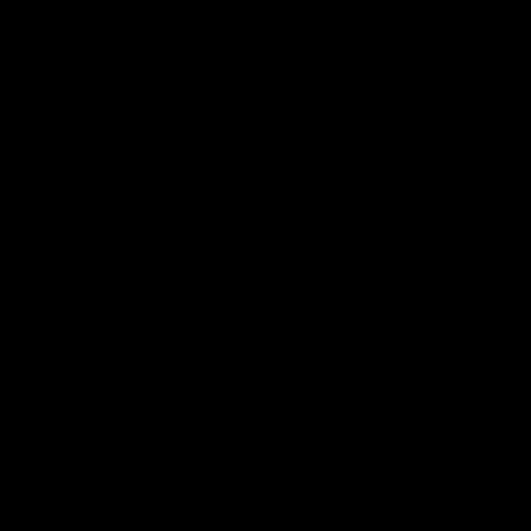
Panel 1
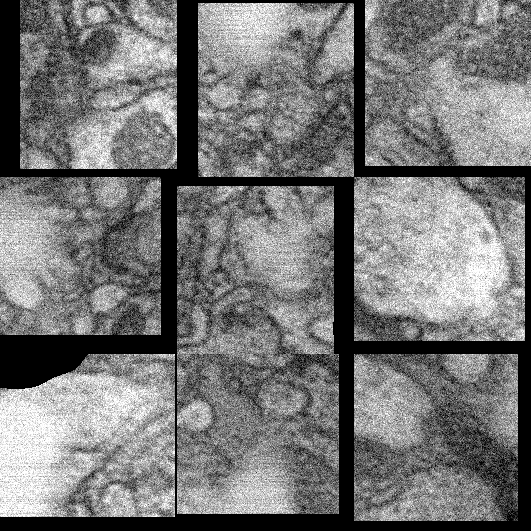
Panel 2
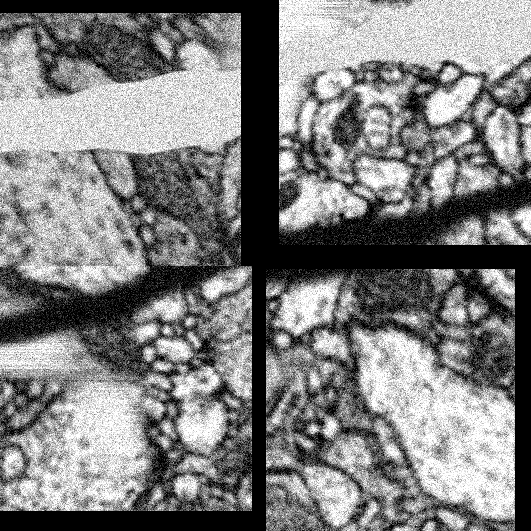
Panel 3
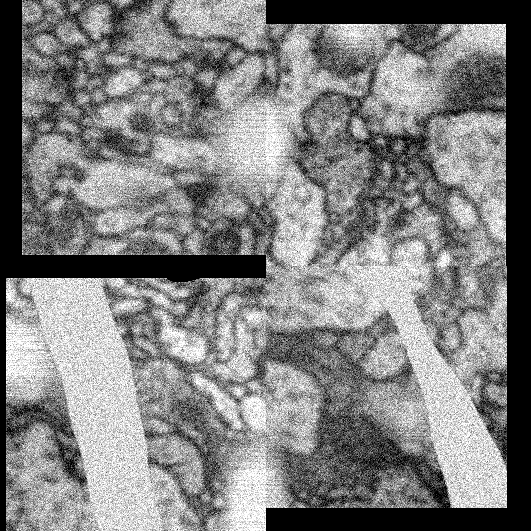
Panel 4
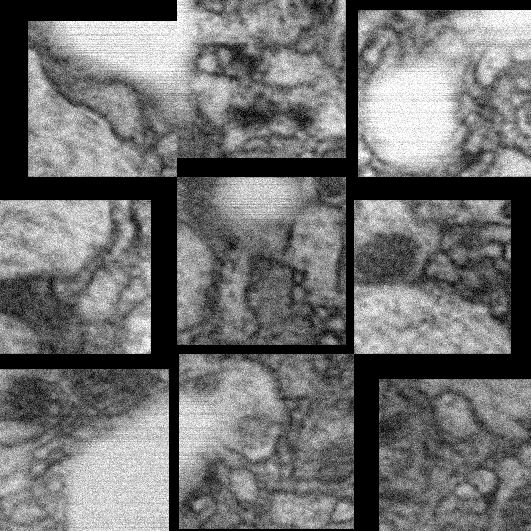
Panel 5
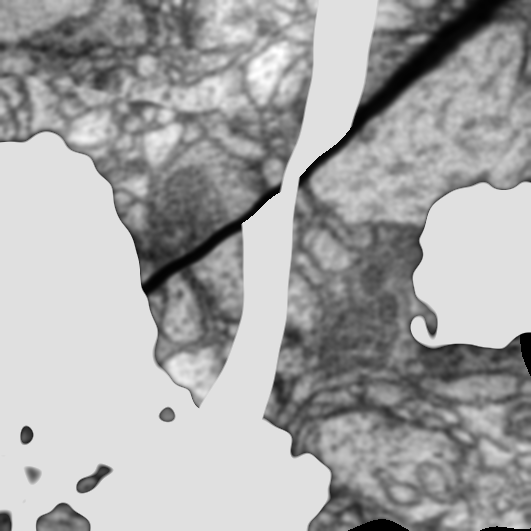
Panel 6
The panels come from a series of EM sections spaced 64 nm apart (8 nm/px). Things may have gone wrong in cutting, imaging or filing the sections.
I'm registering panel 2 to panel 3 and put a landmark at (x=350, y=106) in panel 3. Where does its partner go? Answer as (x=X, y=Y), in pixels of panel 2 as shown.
(x=127, y=315)

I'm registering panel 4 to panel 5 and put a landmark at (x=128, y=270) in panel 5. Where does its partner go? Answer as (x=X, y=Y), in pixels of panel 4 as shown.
(x=440, y=318)

